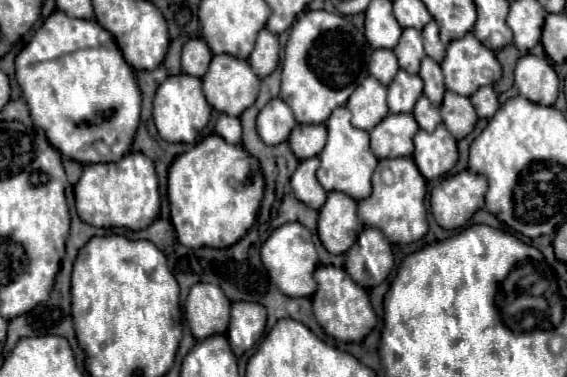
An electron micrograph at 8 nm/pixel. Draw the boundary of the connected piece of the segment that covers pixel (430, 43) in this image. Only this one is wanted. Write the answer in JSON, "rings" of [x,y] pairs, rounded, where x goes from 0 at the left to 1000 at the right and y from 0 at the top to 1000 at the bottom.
{"rings":[[[762,53],[751,64],[751,74],[744,80],[744,95],[748,95],[748,133],[751,143],[769,159],[769,164],[780,164],[783,159],[783,143],[787,143],[787,122],[776,111],[776,95],[772,95],[772,64]]]}

